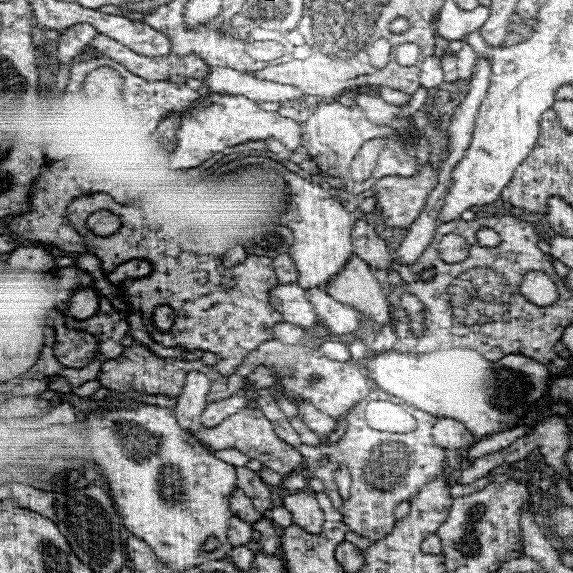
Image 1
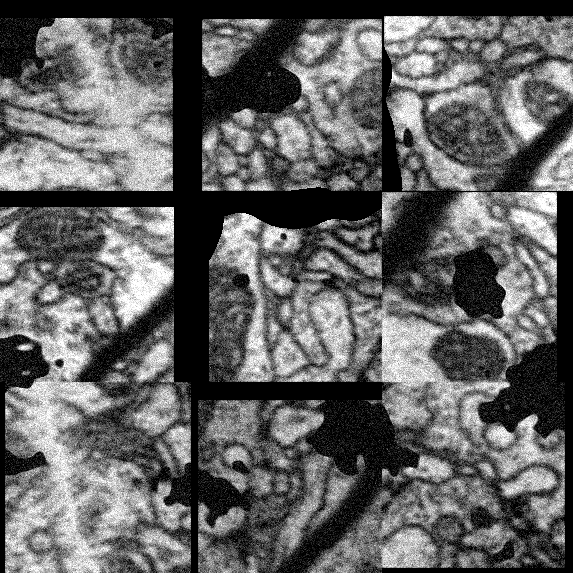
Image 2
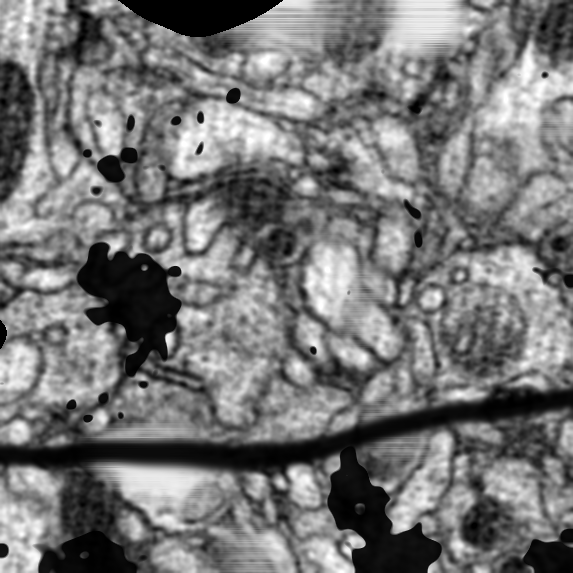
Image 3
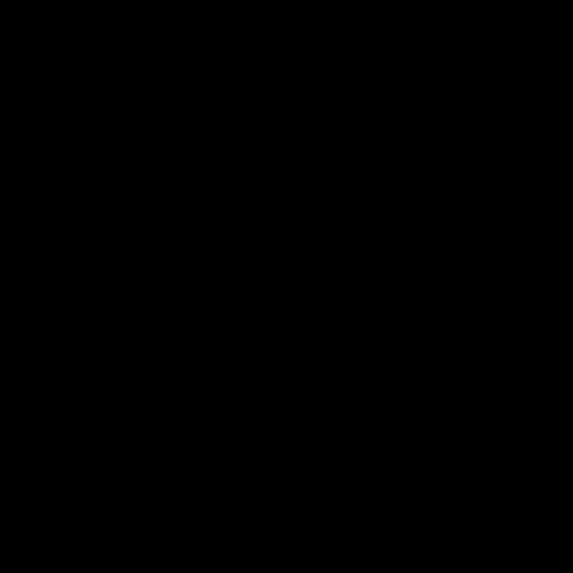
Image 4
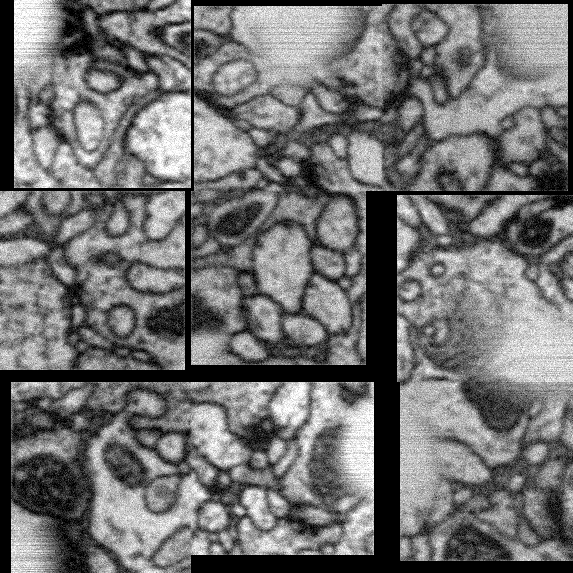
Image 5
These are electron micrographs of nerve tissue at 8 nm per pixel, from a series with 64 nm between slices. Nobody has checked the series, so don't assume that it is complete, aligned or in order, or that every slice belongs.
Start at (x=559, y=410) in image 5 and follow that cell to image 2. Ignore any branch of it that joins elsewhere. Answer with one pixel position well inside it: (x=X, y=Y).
(x=155, y=416)

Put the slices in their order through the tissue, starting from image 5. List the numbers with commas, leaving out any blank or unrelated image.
5, 3, 2, 1

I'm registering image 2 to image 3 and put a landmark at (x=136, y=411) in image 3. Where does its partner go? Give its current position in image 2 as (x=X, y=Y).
(x=531, y=39)

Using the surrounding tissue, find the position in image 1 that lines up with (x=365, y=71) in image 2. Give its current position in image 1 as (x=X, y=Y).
(x=371, y=441)

